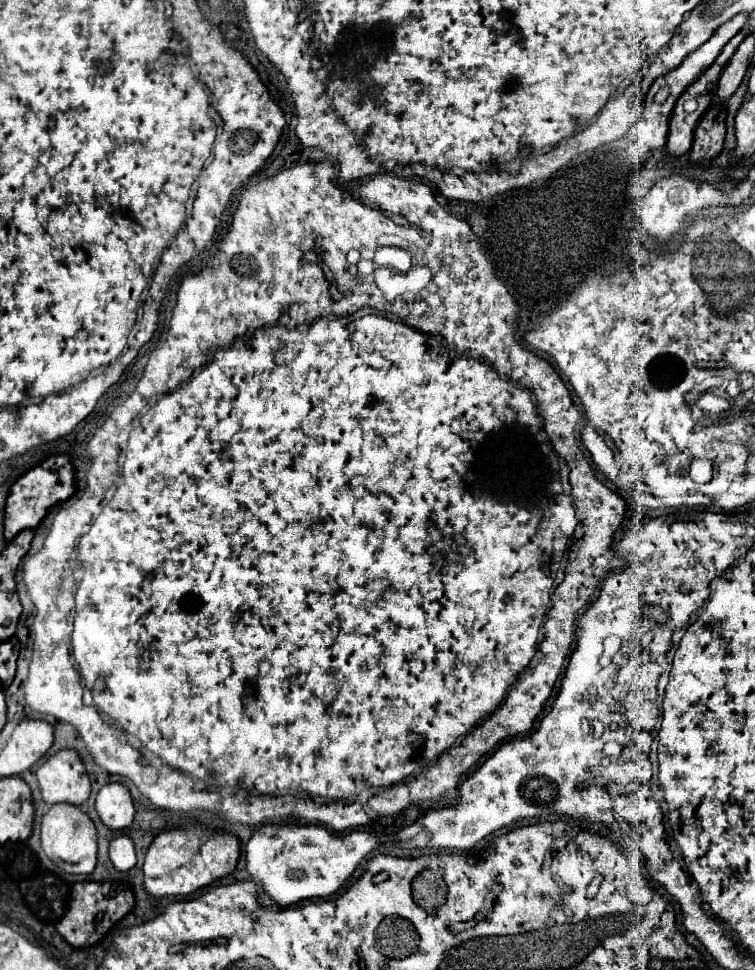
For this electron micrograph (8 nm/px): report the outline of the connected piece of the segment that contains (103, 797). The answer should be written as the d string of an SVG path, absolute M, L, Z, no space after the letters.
M121 783L105 785L97 795L97 813L101 821L111 829L125 829L133 823L135 807L131 793Z

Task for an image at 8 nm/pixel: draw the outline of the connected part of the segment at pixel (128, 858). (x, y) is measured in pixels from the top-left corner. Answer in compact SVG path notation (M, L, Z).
M121 835L121 837L113 839L111 847L109 847L109 857L117 871L133 869L135 867L135 847L133 847L131 837Z

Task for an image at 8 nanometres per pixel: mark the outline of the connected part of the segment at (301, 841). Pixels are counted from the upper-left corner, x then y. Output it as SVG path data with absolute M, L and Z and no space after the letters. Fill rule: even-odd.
M261 825L245 845L247 853L247 871L261 881L265 893L275 905L289 907L301 899L315 899L315 897L327 897L339 891L339 887L349 881L351 873L357 869L357 865L374 851L382 843L377 836L363 831L354 830L347 835L335 835L319 825Z

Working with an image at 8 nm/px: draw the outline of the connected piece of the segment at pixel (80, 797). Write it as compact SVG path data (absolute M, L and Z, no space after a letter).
M63 749L49 757L37 771L43 801L81 805L91 793L89 775L77 751Z

